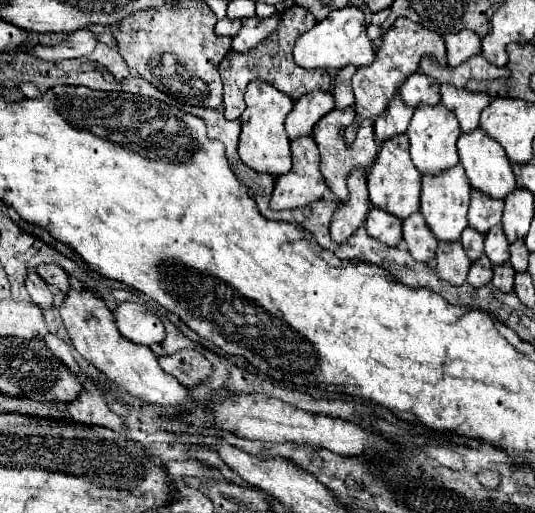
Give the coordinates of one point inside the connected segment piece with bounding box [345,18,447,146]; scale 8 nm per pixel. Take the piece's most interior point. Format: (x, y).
(405, 42)

